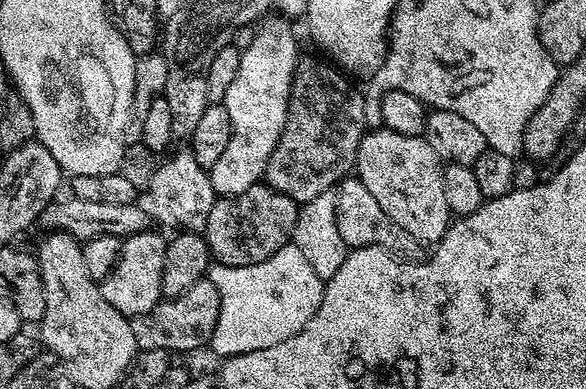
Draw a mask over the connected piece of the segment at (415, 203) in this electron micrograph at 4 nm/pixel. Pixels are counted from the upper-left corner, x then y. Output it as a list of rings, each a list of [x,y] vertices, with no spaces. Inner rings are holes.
[[[377,126],[373,132],[372,129],[365,131],[360,139],[354,165],[355,179],[360,180],[362,186],[366,186],[366,190],[370,190],[370,195],[378,202],[378,206],[382,206],[382,211],[386,213],[386,218],[390,218],[390,222],[402,226],[406,234],[410,234],[415,240],[428,246],[439,244],[442,237],[448,233],[450,213],[446,206],[446,193],[442,190],[443,173],[440,156],[434,154],[432,147],[424,141],[423,135],[410,137],[395,133],[394,130],[386,127]]]

